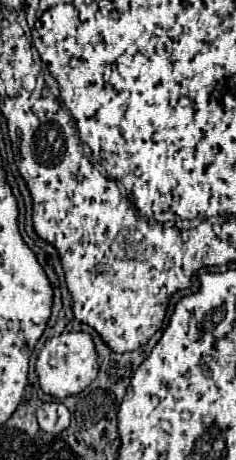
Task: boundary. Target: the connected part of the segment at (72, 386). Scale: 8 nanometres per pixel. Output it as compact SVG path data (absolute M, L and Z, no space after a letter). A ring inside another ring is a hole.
M62 333L46 341L36 359L36 375L38 375L40 389L46 395L64 399L84 391L98 375L98 363L96 363L92 337L88 333Z

